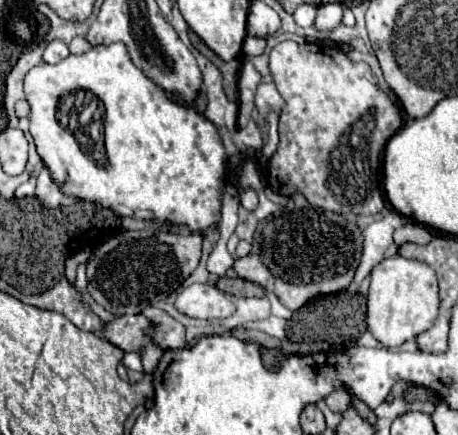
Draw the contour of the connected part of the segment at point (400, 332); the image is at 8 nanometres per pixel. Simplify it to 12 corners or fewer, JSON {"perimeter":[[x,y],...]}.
{"perimeter":[[400,254],[370,272],[366,324],[388,348],[428,330],[438,280]]}

